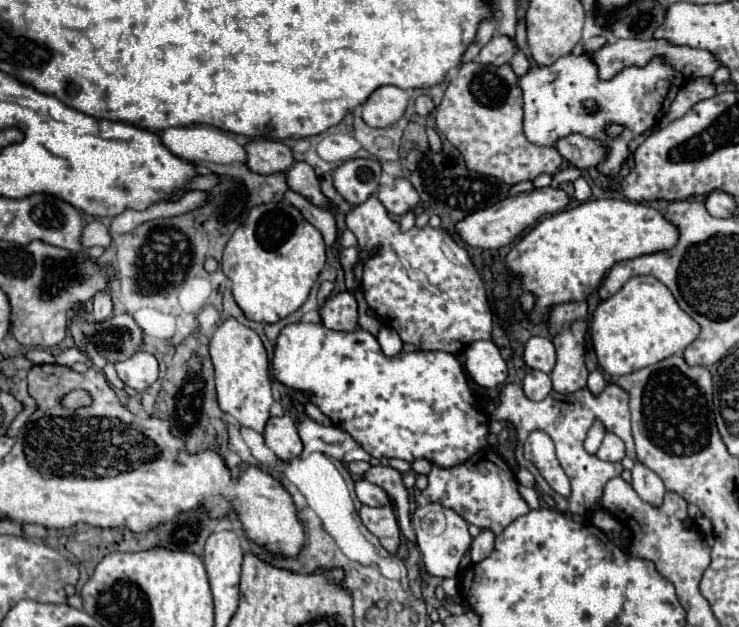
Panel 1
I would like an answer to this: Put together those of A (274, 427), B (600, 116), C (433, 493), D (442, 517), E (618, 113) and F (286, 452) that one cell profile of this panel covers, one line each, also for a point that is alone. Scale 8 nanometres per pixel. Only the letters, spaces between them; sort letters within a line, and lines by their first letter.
A F
B E
C
D

